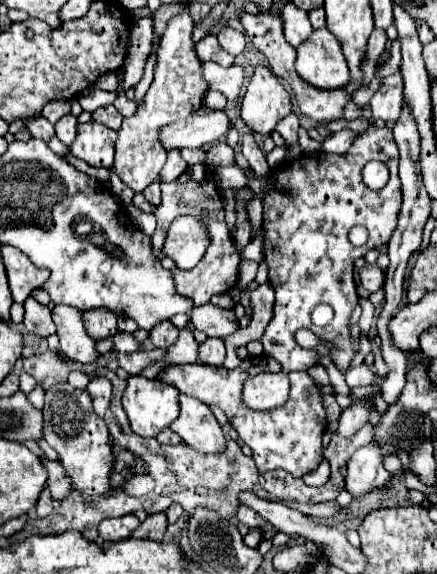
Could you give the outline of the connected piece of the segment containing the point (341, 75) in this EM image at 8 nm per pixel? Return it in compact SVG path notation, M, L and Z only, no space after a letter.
M326 28L314 30L296 52L296 72L310 86L318 86L320 90L338 90L350 82L340 42Z

